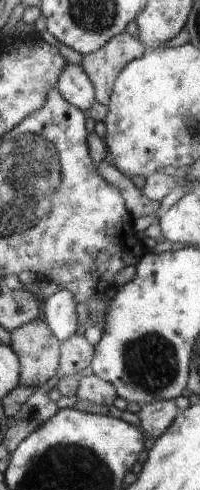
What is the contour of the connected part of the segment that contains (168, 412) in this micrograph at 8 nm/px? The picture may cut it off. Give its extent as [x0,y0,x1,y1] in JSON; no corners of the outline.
[139,399,181,439]

